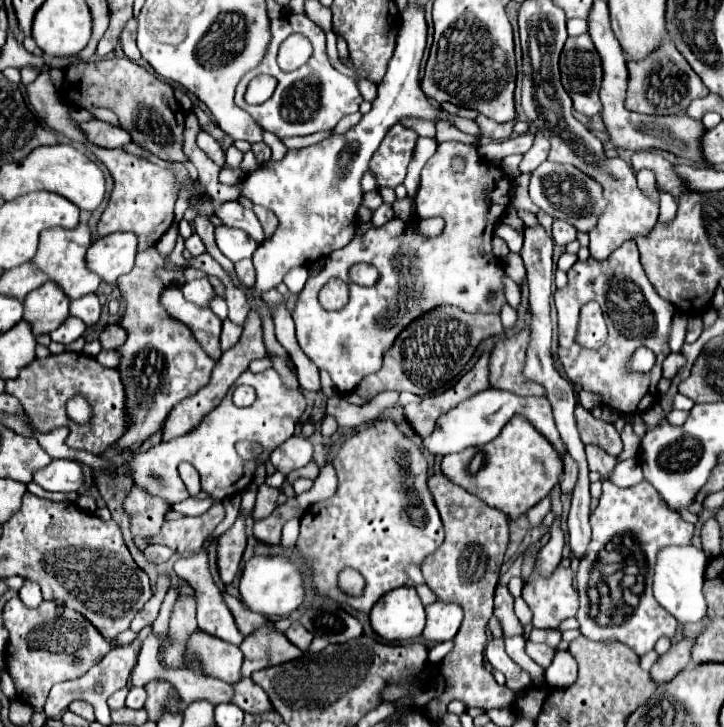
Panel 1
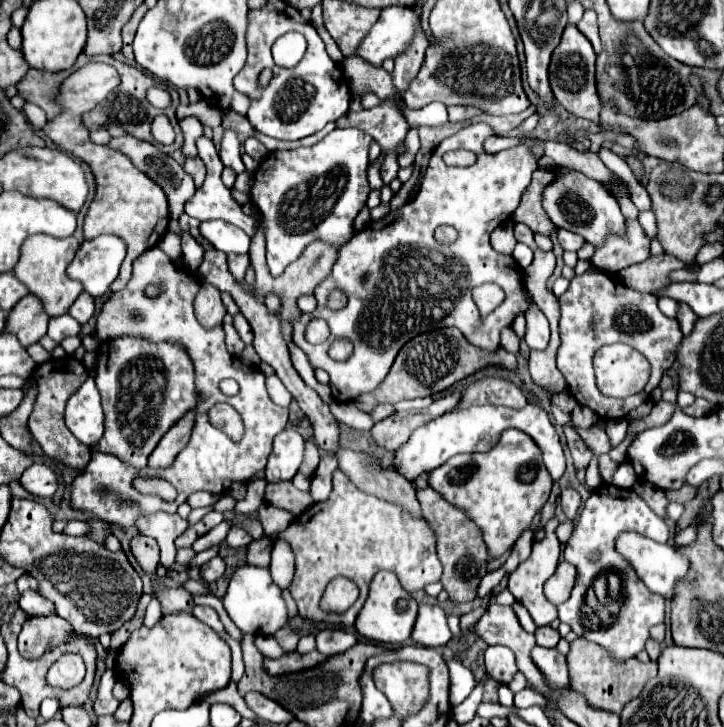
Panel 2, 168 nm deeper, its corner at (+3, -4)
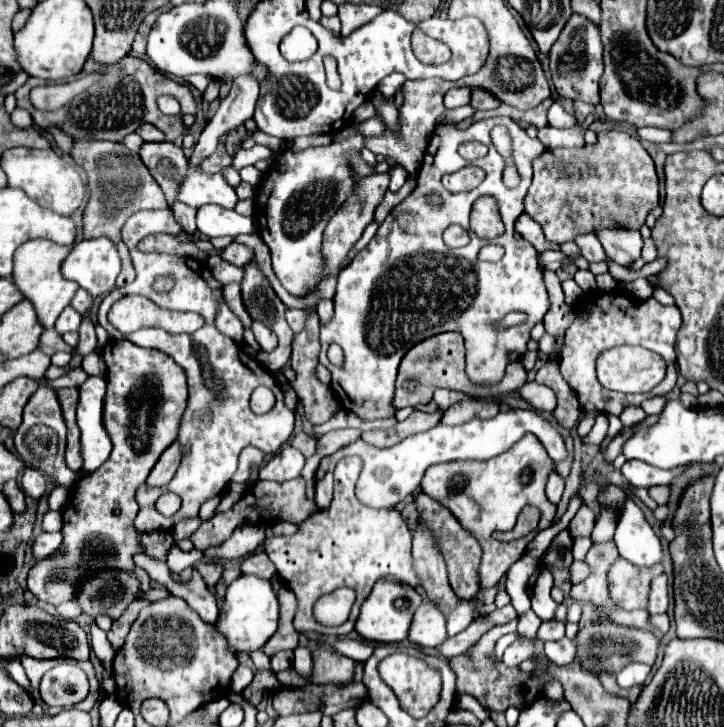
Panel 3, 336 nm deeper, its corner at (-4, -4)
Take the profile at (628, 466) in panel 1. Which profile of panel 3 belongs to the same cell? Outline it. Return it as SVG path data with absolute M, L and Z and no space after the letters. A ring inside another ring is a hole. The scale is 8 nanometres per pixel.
M627 460L623 464L623 476L635 488L651 488L657 484L669 484L681 470L659 470L639 460Z

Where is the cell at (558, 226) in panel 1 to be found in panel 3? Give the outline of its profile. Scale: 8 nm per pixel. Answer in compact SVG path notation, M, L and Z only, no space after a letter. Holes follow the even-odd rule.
M585 234L585 236L577 236L575 242L579 244L581 248L581 254L587 262L603 262L607 256L603 252L603 246L601 242L597 240L595 234Z

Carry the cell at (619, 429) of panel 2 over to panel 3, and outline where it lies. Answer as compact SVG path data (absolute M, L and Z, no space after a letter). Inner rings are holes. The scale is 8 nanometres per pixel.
M603 412L605 416L607 416L607 420L609 420L609 432L607 432L607 438L603 440L603 444L601 444L601 450L623 430L623 424L621 424L621 420L615 416L615 414L611 414L611 412Z

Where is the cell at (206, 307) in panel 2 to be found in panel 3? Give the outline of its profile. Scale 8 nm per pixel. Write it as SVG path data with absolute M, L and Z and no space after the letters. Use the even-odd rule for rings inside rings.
M225 302L219 304L219 310L217 310L217 328L219 332L231 336L235 342L239 342L243 338L243 324L239 322L239 318L227 308Z

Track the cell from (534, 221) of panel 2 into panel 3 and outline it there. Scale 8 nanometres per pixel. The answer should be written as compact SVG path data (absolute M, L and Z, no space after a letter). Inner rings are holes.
M621 130L599 132L593 146L545 150L533 164L533 184L525 196L525 212L543 226L545 238L557 244L611 226L639 230L657 204L655 164L641 142Z

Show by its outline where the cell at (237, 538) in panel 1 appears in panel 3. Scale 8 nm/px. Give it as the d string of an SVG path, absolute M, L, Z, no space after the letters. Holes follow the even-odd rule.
M199 562L197 564L197 572L201 574L201 578L205 580L205 584L209 588L213 588L219 578L221 578L221 572L223 572L223 564L221 562Z

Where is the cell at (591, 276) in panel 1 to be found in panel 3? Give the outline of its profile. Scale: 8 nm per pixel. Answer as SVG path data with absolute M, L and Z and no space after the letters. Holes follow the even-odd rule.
M621 292L609 294L611 300L607 304L595 304L597 298L603 298L603 296L595 294L595 296L591 296L583 302L585 308L591 310L591 316L589 318L577 316L575 322L565 332L565 342L563 342L563 348L561 348L559 366L561 366L563 380L577 394L577 400L579 400L583 410L587 410L587 412L607 410L607 412L619 416L625 406L641 404L647 398L669 394L675 388L675 380L677 380L675 336L677 336L677 330L681 326L681 312L679 312L677 306L663 306L655 298L649 298L649 300L639 304L639 302L635 302L633 298L629 298ZM615 346L641 346L641 348L647 348L647 350L653 350L653 352L661 354L667 362L665 380L659 382L653 390L649 390L645 394L637 394L633 398L627 398L621 392L617 394L617 392L611 392L611 390L603 388L599 384L597 376L595 376L595 362L597 362L597 356L603 350L609 350L609 348L615 348ZM605 398L609 398L609 402L605 402Z

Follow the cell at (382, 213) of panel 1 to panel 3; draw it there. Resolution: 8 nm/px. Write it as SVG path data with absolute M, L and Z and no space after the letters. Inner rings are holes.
M397 164L397 166L391 166L389 168L389 176L391 176L391 182L389 182L389 190L391 192L397 192L403 184L405 184L405 180L407 180L407 170L401 166L401 164Z

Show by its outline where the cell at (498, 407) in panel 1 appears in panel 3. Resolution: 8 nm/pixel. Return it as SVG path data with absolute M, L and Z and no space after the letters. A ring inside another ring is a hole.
M511 410L511 412L499 412L495 418L489 420L479 420L473 418L467 424L461 426L443 426L437 424L435 428L427 432L419 432L415 436L405 438L403 442L391 446L391 448L375 448L365 444L363 440L351 442L349 446L337 450L331 456L325 456L317 468L315 474L315 504L323 510L329 508L333 499L333 472L335 464L343 456L361 456L363 458L363 470L357 480L357 496L363 504L371 508L393 508L401 500L409 498L417 486L421 484L421 478L425 470L431 464L441 464L441 462L451 462L451 460L489 460L495 458L503 452L507 452L519 438L523 438L525 432L531 432L539 438L547 454L553 458L553 462L565 460L565 444L561 434L547 422L543 420L537 412L533 410Z

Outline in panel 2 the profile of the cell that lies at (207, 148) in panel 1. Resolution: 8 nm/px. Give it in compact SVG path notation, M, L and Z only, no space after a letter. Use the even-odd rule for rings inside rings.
M200 136L200 138L196 140L196 146L198 146L198 156L200 156L202 162L206 164L208 174L206 174L206 180L204 180L202 188L198 188L196 194L186 202L184 212L186 212L188 216L200 220L200 222L204 222L204 220L226 220L228 224L234 224L234 226L242 228L248 236L254 236L254 232L256 232L256 222L254 222L254 218L250 218L250 216L246 216L246 214L242 212L242 208L240 208L240 206L236 204L236 200L232 198L230 188L226 188L226 186L222 184L222 180L220 180L220 174L222 174L222 168L224 168L224 166L222 166L222 162L220 162L220 158L218 158L218 152L216 152L212 140Z

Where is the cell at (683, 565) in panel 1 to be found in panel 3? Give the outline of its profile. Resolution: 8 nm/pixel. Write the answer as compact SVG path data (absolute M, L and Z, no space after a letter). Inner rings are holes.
M627 500L621 508L615 544L619 554L631 560L635 566L643 568L661 562L661 540L645 520L641 508L631 500Z

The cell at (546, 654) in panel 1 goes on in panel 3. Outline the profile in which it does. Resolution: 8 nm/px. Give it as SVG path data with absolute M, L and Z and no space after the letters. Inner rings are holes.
M569 638L545 642L545 656L555 664L571 664L575 660L575 644Z

